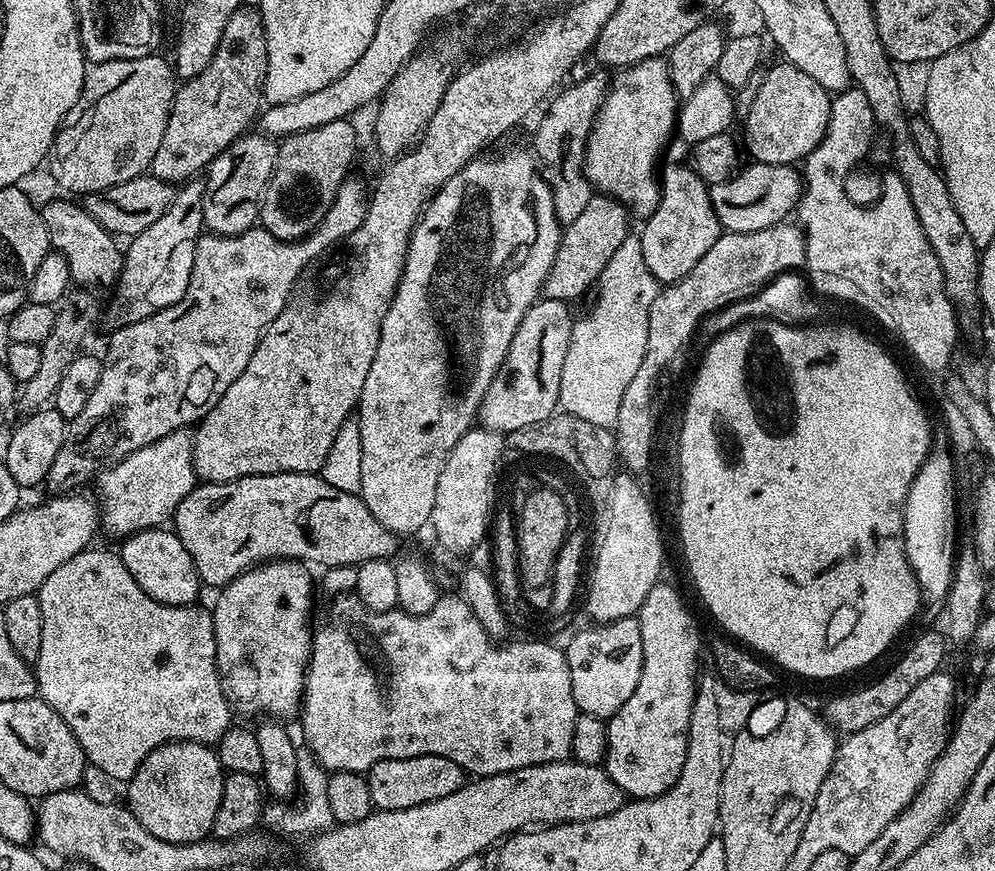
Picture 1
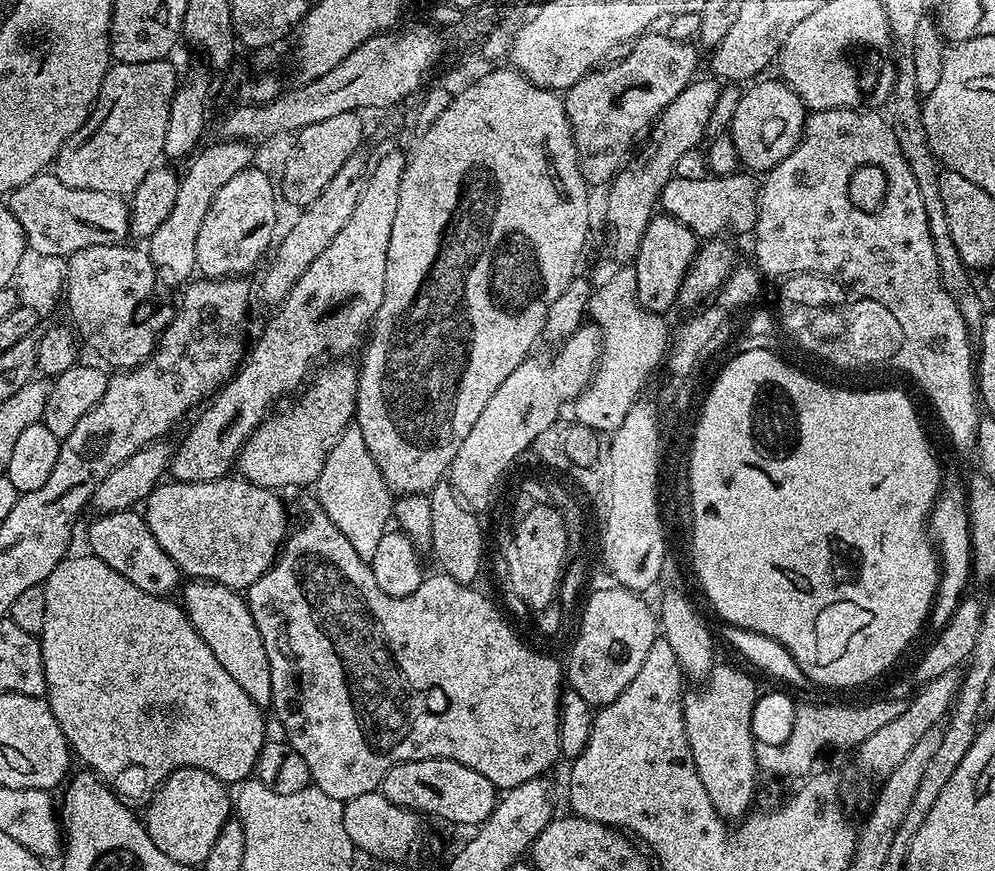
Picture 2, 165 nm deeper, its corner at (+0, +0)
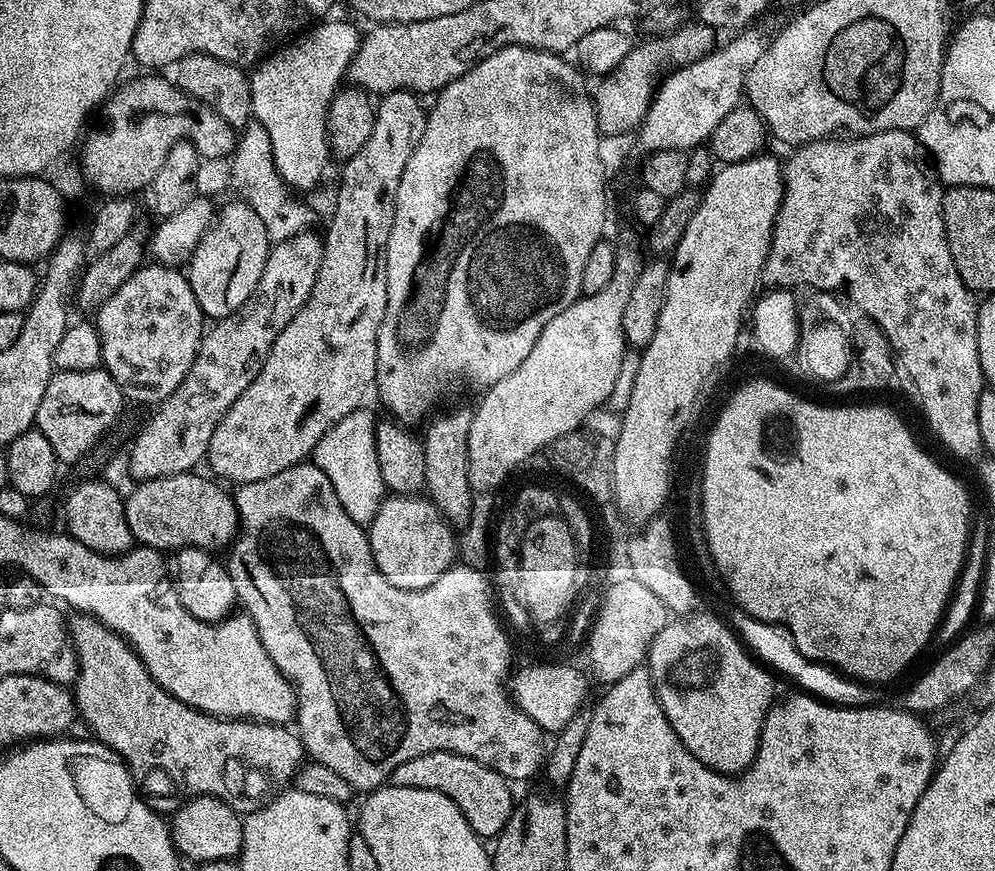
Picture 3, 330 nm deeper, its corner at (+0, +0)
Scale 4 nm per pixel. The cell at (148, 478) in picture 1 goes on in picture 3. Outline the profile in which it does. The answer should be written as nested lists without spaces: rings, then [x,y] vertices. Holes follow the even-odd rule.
[[[405,91],[389,92],[381,100],[384,101],[379,101],[376,104],[374,131],[371,132],[370,138],[366,138],[366,142],[362,145],[362,150],[358,150],[358,154],[354,154],[348,160],[343,161],[342,168],[344,168],[344,173],[340,176],[340,193],[336,196],[336,209],[332,212],[333,220],[328,224],[328,233],[323,233],[322,236],[324,241],[324,257],[316,275],[314,290],[310,290],[310,298],[306,298],[302,310],[298,310],[298,314],[294,314],[294,318],[288,323],[286,330],[282,330],[282,334],[278,334],[278,338],[266,358],[266,362],[262,366],[262,370],[254,378],[254,382],[250,382],[250,386],[246,386],[246,390],[242,390],[238,402],[234,402],[234,406],[230,406],[230,410],[222,418],[222,422],[218,422],[218,426],[214,430],[214,438],[210,438],[206,464],[212,467],[213,473],[211,472],[211,475],[219,478],[221,481],[233,480],[233,485],[236,486],[249,484],[250,482],[265,480],[274,474],[282,474],[282,470],[293,468],[295,464],[305,463],[311,457],[313,450],[318,446],[320,439],[326,434],[326,430],[330,430],[338,422],[342,422],[342,418],[346,418],[346,414],[350,414],[355,408],[361,407],[365,403],[364,395],[370,392],[370,389],[376,383],[378,334],[380,333],[380,324],[384,321],[386,302],[388,301],[386,254],[388,253],[390,230],[394,222],[398,182],[402,178],[402,170],[406,170],[406,162],[410,162],[412,148],[416,145],[416,140],[422,138],[422,130],[428,121],[425,105],[420,105],[421,97],[417,93]]]

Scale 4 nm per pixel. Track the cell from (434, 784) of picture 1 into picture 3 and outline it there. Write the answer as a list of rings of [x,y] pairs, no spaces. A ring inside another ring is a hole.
[[[431,752],[418,758],[410,758],[410,762],[402,762],[392,771],[390,782],[394,786],[410,786],[418,790],[438,790],[446,794],[462,810],[466,822],[470,822],[473,830],[482,838],[495,838],[512,817],[514,799],[513,785],[502,774],[482,766],[482,762],[474,762],[474,758],[459,756],[453,752]]]

